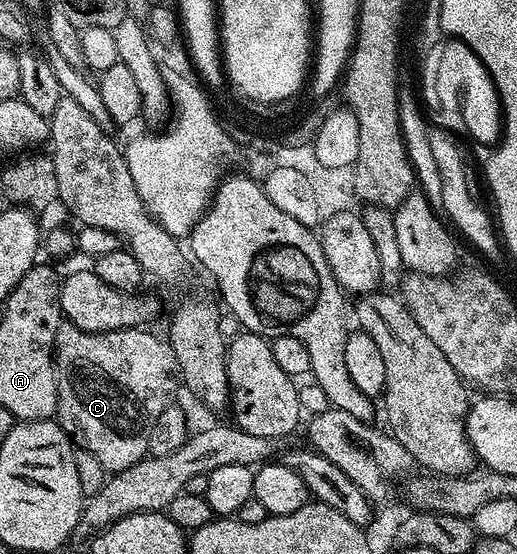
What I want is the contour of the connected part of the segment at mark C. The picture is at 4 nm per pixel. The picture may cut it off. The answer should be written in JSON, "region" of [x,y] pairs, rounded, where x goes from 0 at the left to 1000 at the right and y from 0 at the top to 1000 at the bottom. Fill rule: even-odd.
{"region":[[[128,581],[116,585],[110,596],[110,610],[106,612],[106,679],[114,684],[110,764],[130,778],[132,787],[151,807],[172,812],[172,819],[180,819],[180,827],[188,827],[188,834],[195,834],[195,841],[211,856],[242,848],[286,821],[292,805],[292,774],[298,773],[300,760],[308,756],[308,749],[333,727],[331,708],[350,700],[342,639],[335,639],[331,616],[313,605],[308,605],[309,608],[298,606],[296,601],[284,597],[292,596],[242,592],[234,599],[166,599],[151,592],[149,587]]]}

